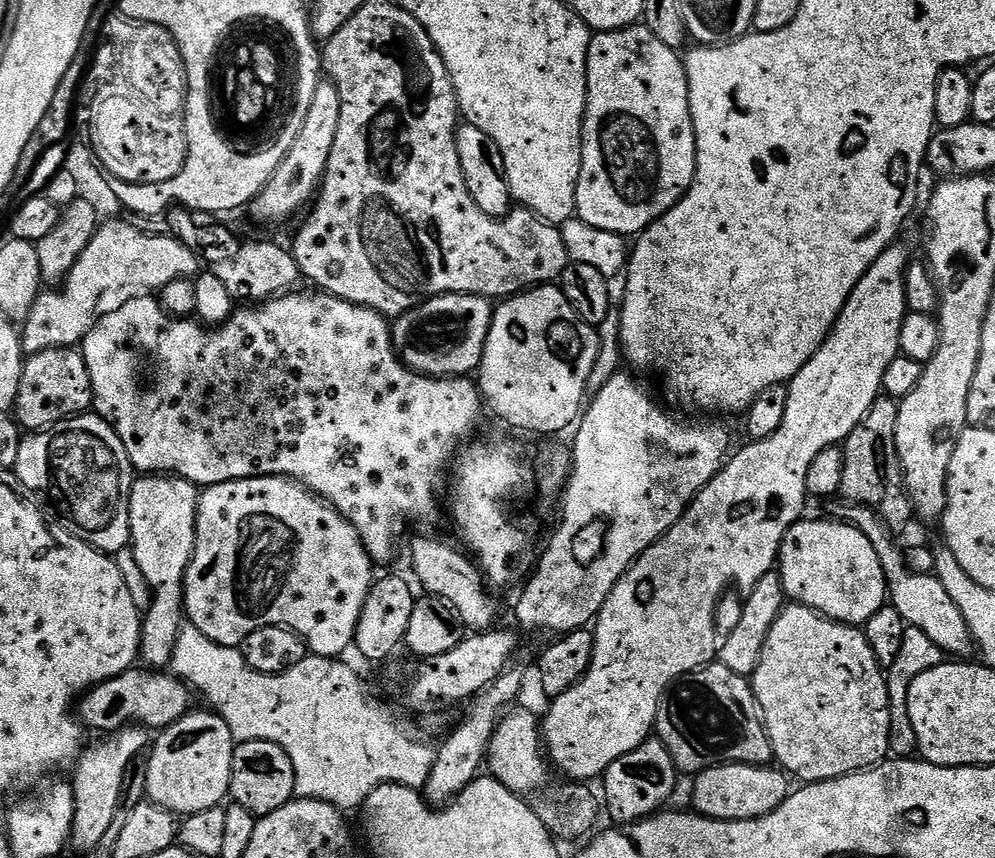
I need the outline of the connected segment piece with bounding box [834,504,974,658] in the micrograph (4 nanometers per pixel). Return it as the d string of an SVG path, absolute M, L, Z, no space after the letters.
M861 504L844 508L834 512L835 519L853 524L858 531L866 534L866 538L870 538L870 546L874 546L874 550L882 562L884 577L888 580L890 607L898 610L898 614L902 614L905 625L922 630L922 634L927 634L931 640L938 642L938 646L949 657L971 657L968 655L971 652L973 655L974 645L970 626L966 626L966 618L962 618L962 610L958 610L958 606L954 606L954 598L950 598L950 594L946 594L942 582L938 582L935 574L928 575L909 570L905 560L905 549L903 547L900 549L896 545L897 537L884 525L884 520L872 508L863 508Z

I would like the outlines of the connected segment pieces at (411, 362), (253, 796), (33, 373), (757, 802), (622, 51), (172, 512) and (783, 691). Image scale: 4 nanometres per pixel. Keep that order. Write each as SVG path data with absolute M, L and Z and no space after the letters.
M449 294L425 300L404 316L395 317L392 345L407 367L424 376L468 378L479 369L492 325L493 301L487 296Z
M269 740L239 742L232 749L232 773L228 787L231 803L250 810L256 817L282 810L296 796L296 775L290 754Z
M75 347L51 348L33 352L25 359L14 409L14 419L21 429L43 432L53 424L85 415L92 407L92 383L83 351Z
M718 764L708 768L695 777L696 785L692 788L691 807L701 816L709 816L715 820L757 820L782 806L782 802L790 795L789 777L779 767L761 766L758 764Z
M637 22L631 28L619 28L613 32L596 32L588 47L588 104L584 108L584 145L582 146L582 166L576 187L576 216L582 222L590 222L590 226L598 226L598 230L610 230L625 238L635 237L644 232L662 214L670 211L690 190L694 182L696 169L696 135L690 114L690 98L688 97L688 79L681 53L677 49L666 46L666 42L658 42L654 34Z
M144 474L132 481L130 494L130 547L146 577L150 603L140 626L140 655L149 669L164 670L172 663L174 646L186 620L184 575L192 561L196 541L197 485L171 474Z
M789 603L780 612L780 617L774 622L770 630L770 638L766 638L766 646L762 650L760 665L750 677L750 683L756 701L760 704L760 715L764 718L764 725L772 743L772 755L775 763L785 773L794 775L800 782L819 782L821 780L836 780L840 776L849 776L852 772L871 770L889 755L888 739L892 733L892 719L890 718L890 702L888 701L888 677L885 669L874 658L874 650L870 650L870 642L864 637L859 627L850 624L839 624L828 616L808 608L804 604Z

